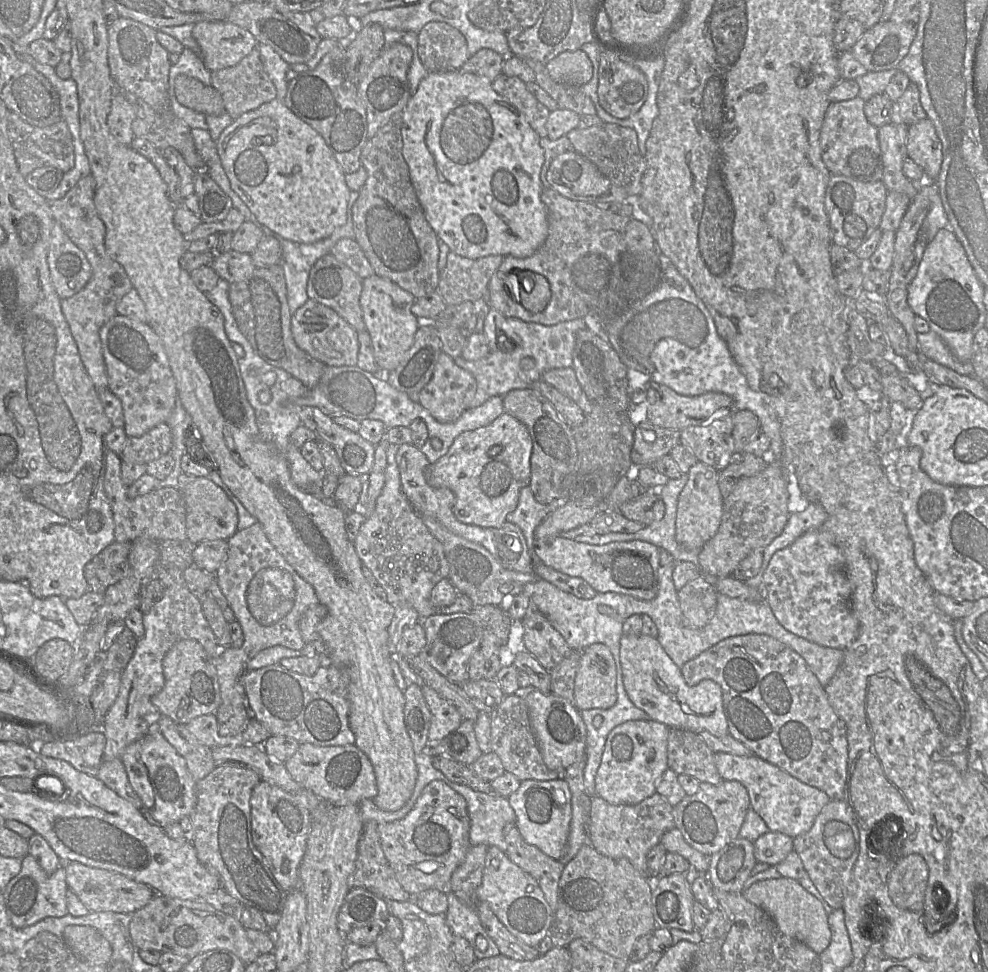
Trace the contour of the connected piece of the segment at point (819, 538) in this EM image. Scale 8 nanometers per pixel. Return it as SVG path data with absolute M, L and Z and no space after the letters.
M812 529L801 535L788 547L777 551L770 559L770 562L764 572L762 580L762 592L764 595L764 599L768 602L778 622L789 632L800 636L808 641L824 647L835 648L843 651L849 645L851 645L851 643L856 639L858 635L858 622L850 607L851 585L844 573L844 555L833 535L824 530Z

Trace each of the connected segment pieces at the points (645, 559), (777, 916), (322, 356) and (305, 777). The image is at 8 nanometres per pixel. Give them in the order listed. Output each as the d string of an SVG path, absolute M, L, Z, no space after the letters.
M562 536L534 540L534 552L545 565L585 580L597 593L615 592L646 601L658 594L660 551L657 546L639 540L604 545L576 542Z
M778 878L755 882L742 895L752 904L766 911L776 922L782 933L797 939L817 954L821 954L830 944L832 933L828 923L828 914L822 903L808 893L794 879Z
M308 299L293 315L291 332L296 345L326 366L356 366L359 352L358 332L332 308Z
M302 743L284 764L293 780L334 806L360 804L365 799L374 799L378 792L373 766L354 744L317 746Z

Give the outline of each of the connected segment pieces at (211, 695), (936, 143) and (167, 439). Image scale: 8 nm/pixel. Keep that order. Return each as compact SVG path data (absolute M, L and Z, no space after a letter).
M183 639L176 642L162 660L164 686L151 698L161 715L186 725L192 719L215 713L221 704L220 687L212 660L196 640Z
M928 117L908 127L906 147L908 157L921 167L926 180L936 181L943 152L934 124Z
M165 422L158 424L142 436L128 437L120 457L122 461L148 464L168 454L171 447L171 430Z

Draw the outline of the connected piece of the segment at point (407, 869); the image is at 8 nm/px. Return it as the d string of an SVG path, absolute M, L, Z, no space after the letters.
M434 780L425 786L413 809L402 819L378 824L381 846L384 854L394 870L402 888L412 896L437 889L449 893L452 873L462 863L469 849L470 820L465 799L446 783Z

